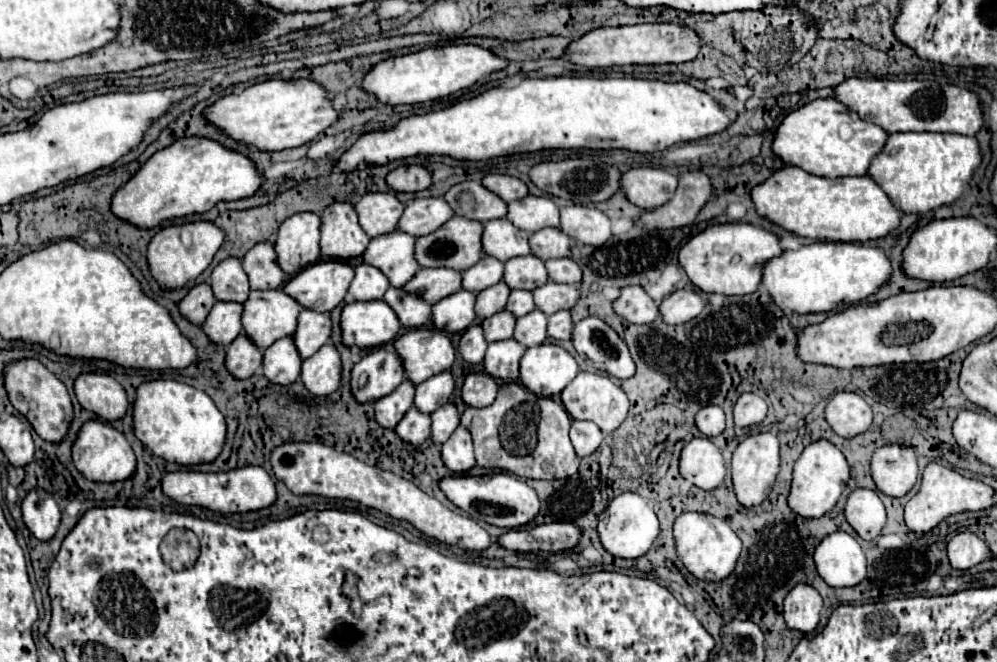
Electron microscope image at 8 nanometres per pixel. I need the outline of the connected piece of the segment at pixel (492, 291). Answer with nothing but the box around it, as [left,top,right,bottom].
[475,282,509,318]

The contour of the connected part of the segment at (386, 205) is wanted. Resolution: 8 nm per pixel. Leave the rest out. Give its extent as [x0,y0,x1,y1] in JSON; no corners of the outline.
[355,194,405,238]

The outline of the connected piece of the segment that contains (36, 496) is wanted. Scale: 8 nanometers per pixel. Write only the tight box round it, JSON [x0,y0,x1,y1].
[21,488,61,540]

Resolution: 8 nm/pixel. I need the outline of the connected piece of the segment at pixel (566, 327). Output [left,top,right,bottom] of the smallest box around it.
[547,310,571,340]

